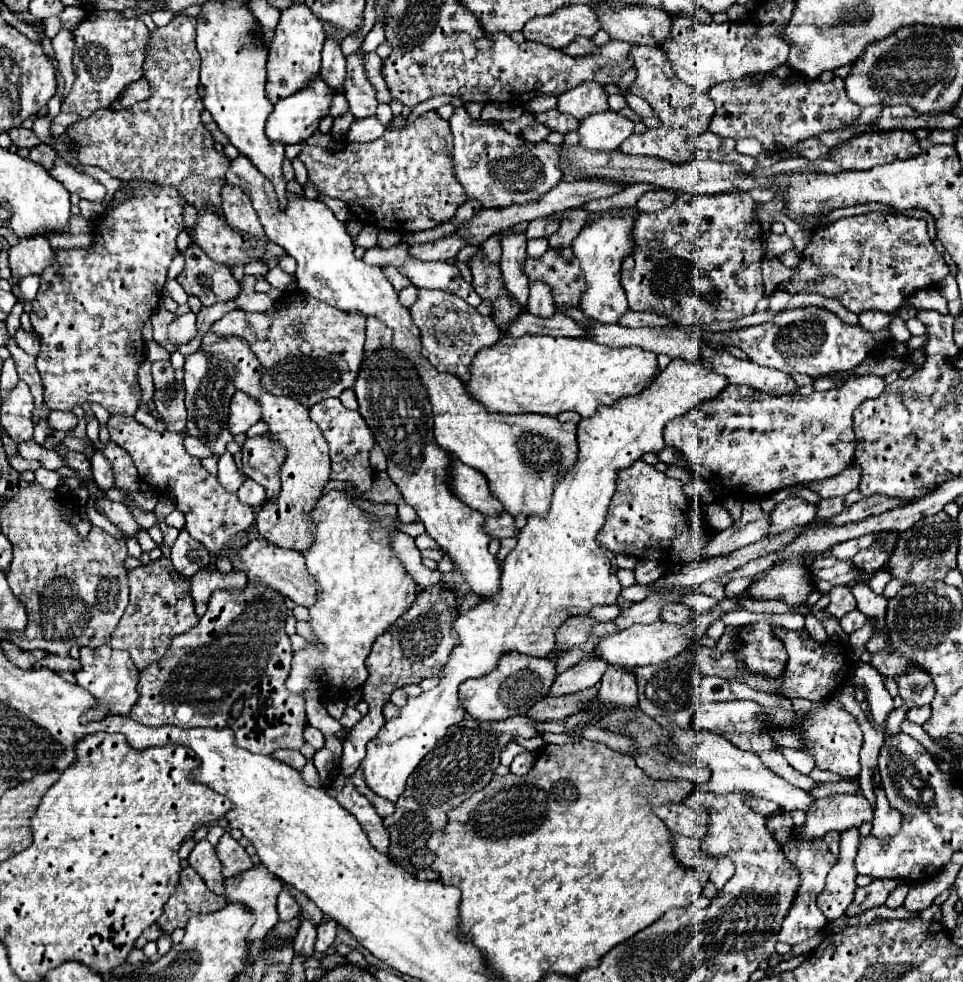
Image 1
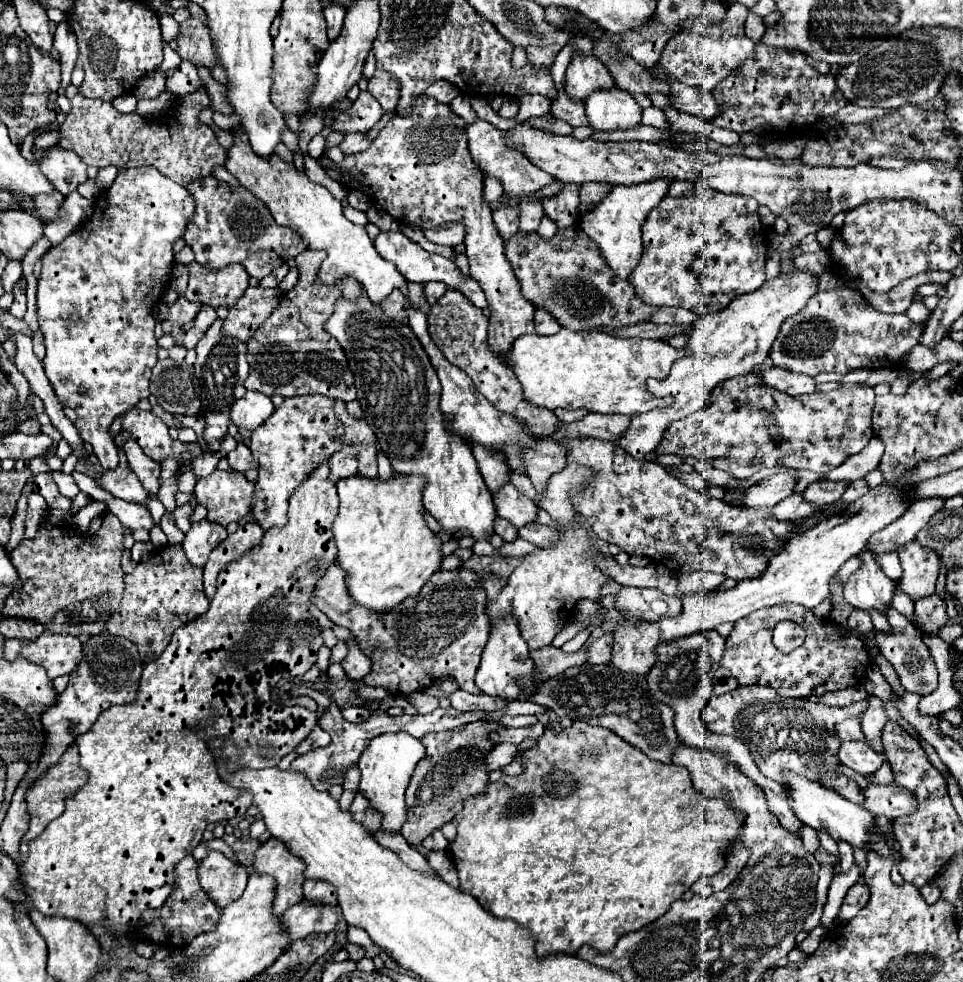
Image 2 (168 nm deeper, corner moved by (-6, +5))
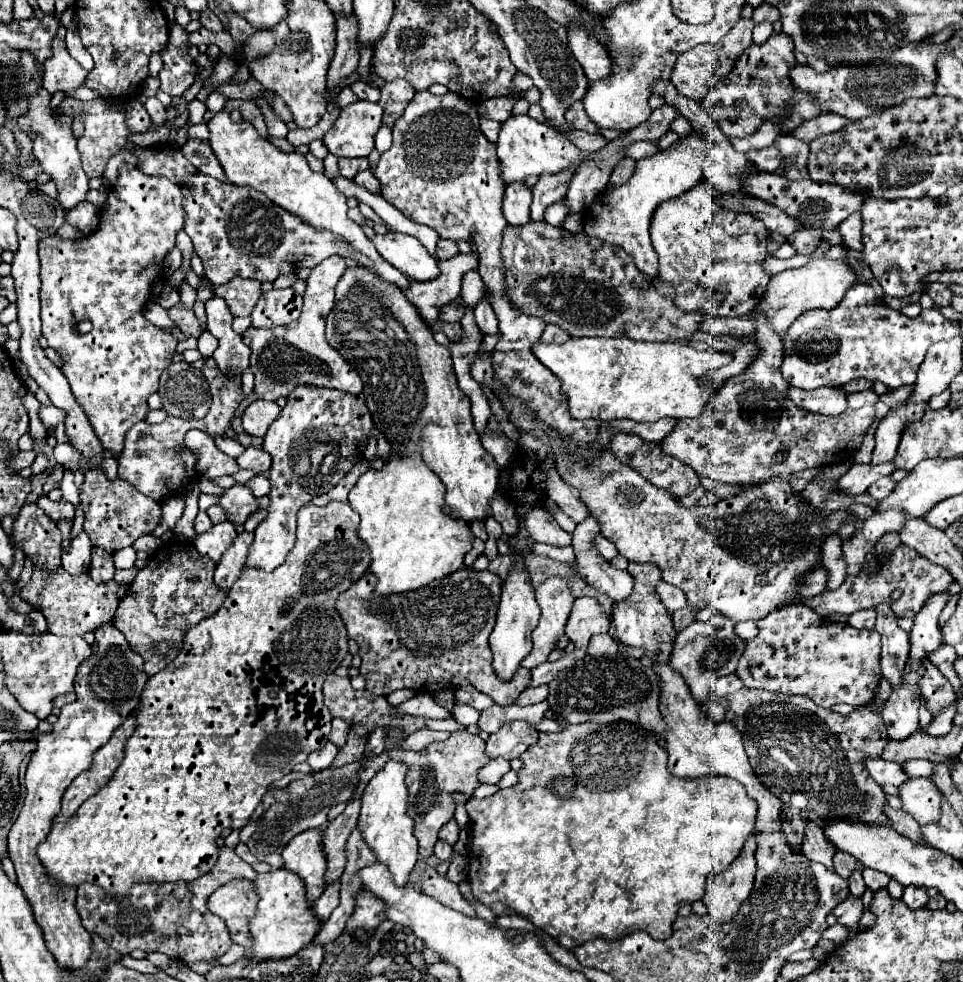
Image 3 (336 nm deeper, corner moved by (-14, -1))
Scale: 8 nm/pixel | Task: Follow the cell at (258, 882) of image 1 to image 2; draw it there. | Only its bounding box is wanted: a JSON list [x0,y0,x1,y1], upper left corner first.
[252,839,304,915]

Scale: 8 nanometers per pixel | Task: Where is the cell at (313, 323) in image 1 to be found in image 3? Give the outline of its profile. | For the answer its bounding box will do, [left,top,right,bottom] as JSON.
[244,255,362,401]

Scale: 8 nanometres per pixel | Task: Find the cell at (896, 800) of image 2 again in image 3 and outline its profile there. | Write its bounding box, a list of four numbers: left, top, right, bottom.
[898,779,942,825]

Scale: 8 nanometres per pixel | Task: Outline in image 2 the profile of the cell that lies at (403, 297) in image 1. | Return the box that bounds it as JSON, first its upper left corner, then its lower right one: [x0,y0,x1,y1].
[424,283,448,305]

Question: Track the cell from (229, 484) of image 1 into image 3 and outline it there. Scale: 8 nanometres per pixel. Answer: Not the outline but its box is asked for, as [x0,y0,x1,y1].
[236,447,272,473]

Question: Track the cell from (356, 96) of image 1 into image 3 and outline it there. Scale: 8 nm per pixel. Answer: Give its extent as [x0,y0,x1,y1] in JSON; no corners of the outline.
[324,101,384,157]

